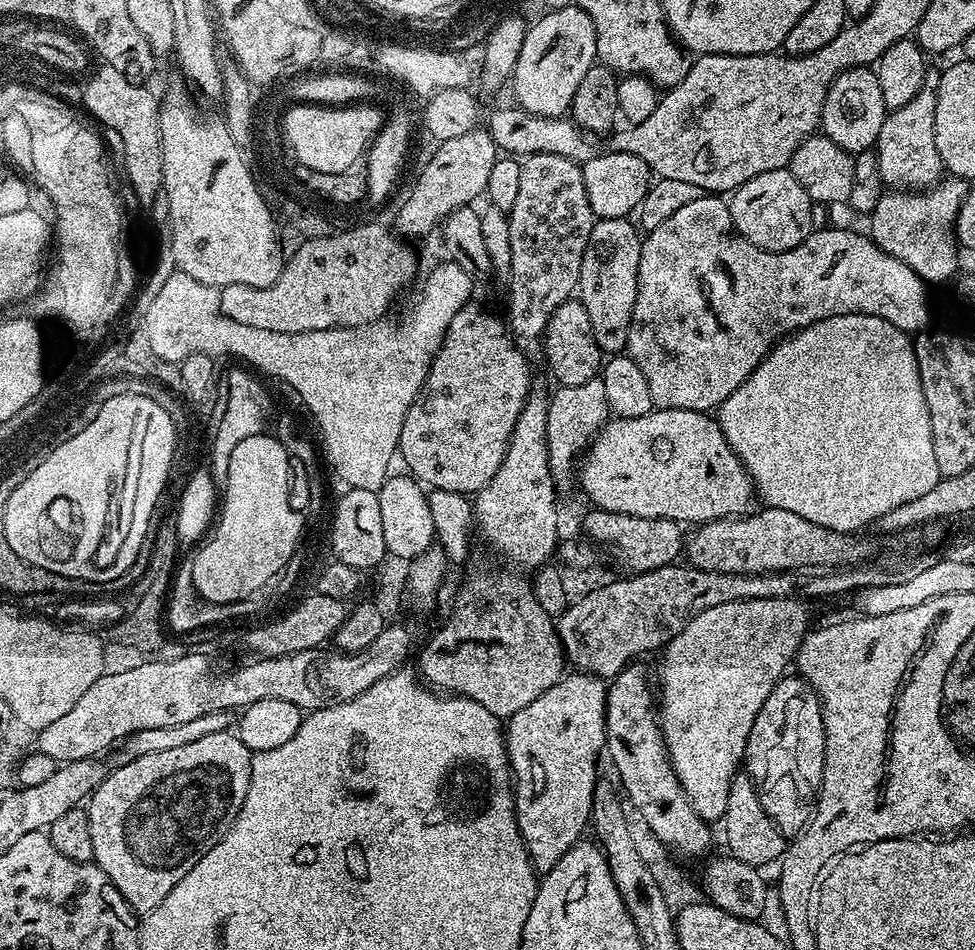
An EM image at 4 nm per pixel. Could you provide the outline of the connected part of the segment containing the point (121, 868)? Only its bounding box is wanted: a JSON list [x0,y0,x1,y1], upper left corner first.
[86,730,252,914]

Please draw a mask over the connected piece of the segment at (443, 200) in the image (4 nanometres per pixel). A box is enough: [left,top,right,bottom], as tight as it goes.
[394,130,498,237]

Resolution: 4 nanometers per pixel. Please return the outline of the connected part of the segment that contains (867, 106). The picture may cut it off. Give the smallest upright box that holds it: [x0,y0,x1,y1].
[820,67,890,153]

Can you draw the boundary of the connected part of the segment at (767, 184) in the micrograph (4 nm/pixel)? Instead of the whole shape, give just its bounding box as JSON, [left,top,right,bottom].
[728,168,814,252]

